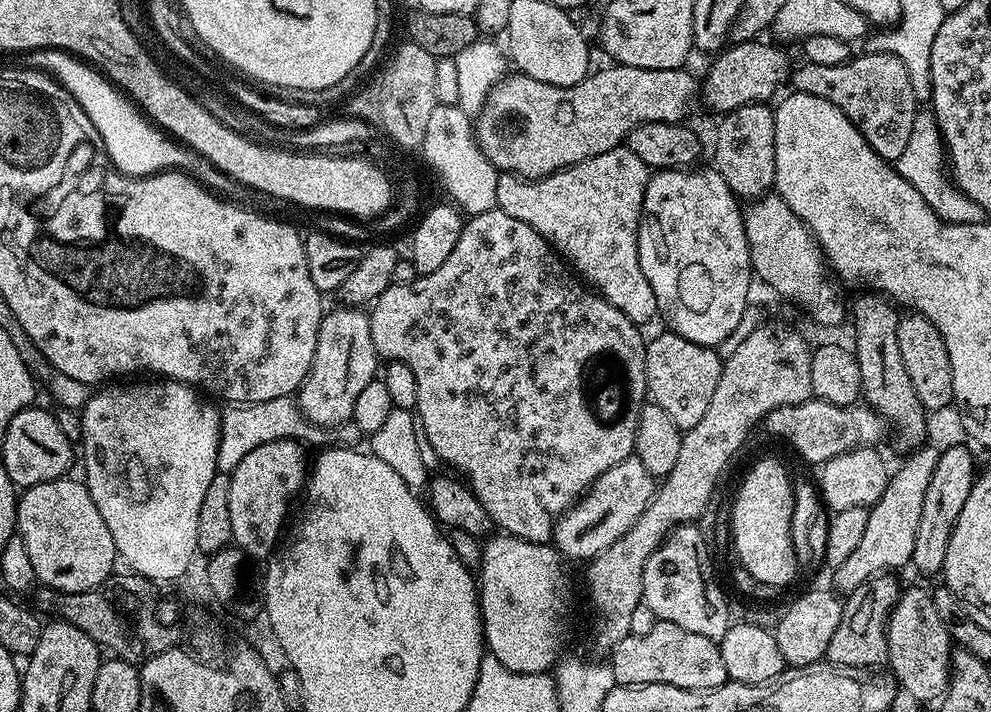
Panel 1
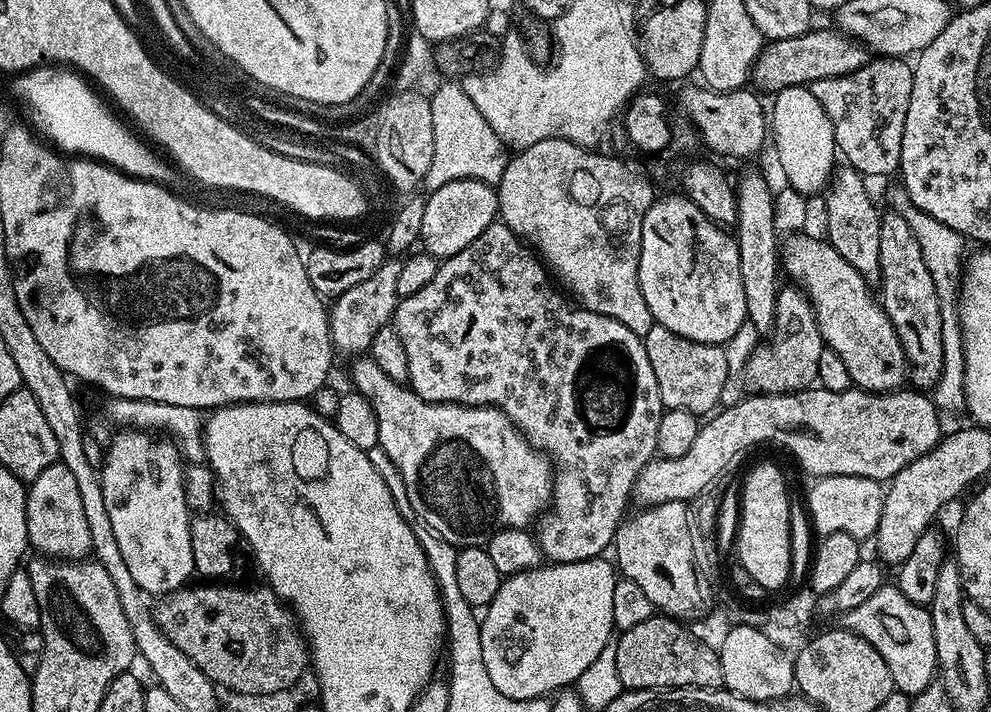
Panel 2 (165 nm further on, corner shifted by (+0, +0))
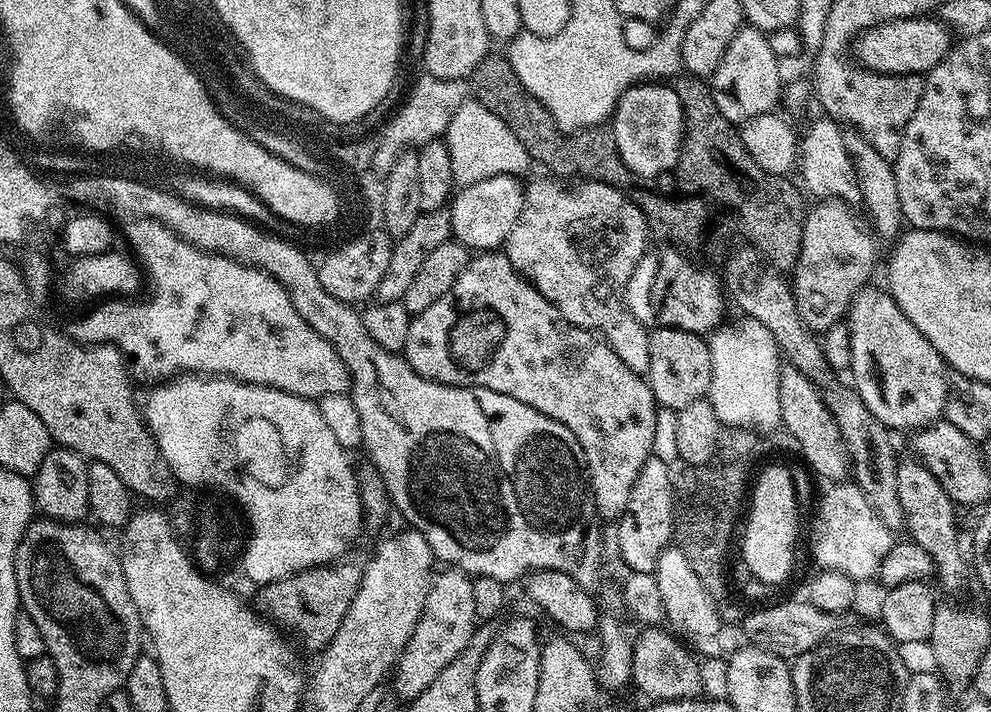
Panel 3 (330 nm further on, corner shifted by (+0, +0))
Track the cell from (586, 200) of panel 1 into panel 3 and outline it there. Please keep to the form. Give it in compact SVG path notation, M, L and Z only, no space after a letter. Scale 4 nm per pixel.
M560 178L547 179L548 180L536 180L532 185L529 183L527 187L525 187L524 205L518 214L518 222L514 222L514 230L510 230L510 234L502 245L504 255L510 258L514 270L518 270L521 276L523 276L529 284L535 286L551 304L558 306L562 318L566 318L574 326L585 328L587 332L595 332L597 336L603 339L608 347L614 350L614 354L618 354L618 358L622 358L622 362L626 362L626 366L630 366L632 372L646 374L650 370L649 329L642 322L638 322L638 318L634 318L634 314L630 314L628 301L626 299L630 274L634 274L638 262L650 248L650 243L648 244L648 240L650 241L648 223L642 214L640 205L635 202L631 195L626 194L626 196L623 196L623 194L619 192L621 189L615 184L603 184L597 180L589 180L587 178L581 179L579 182L565 182Z

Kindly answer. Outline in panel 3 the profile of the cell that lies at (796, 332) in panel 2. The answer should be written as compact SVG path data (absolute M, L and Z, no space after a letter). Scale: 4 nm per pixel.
M821 199L816 205L807 209L802 230L802 246L794 265L796 277L790 283L794 298L800 299L800 309L810 324L823 328L830 323L841 323L847 317L848 307L861 288L869 283L872 271L876 268L877 237L863 215L856 216L857 209L844 203L843 200Z

